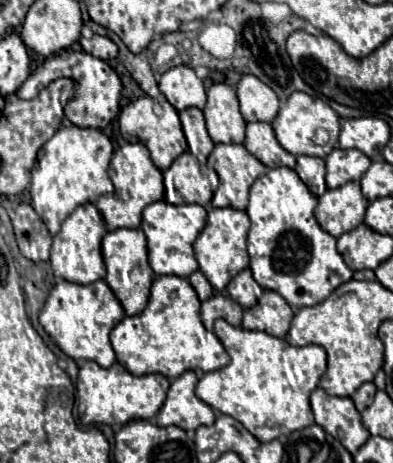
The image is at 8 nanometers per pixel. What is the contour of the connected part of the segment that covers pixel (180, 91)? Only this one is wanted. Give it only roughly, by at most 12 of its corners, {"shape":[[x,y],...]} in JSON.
{"shape":[[190,66],[160,78],[160,92],[176,110],[206,104],[204,84]]}

